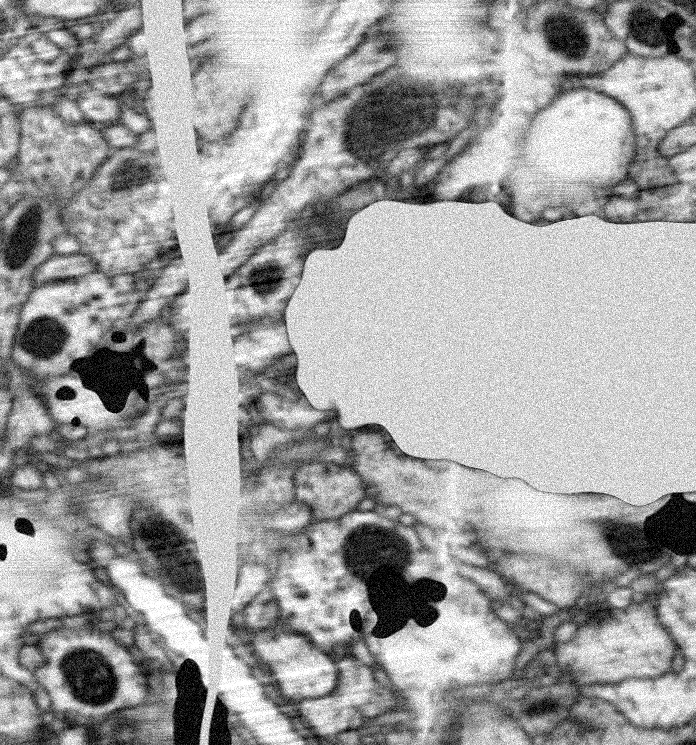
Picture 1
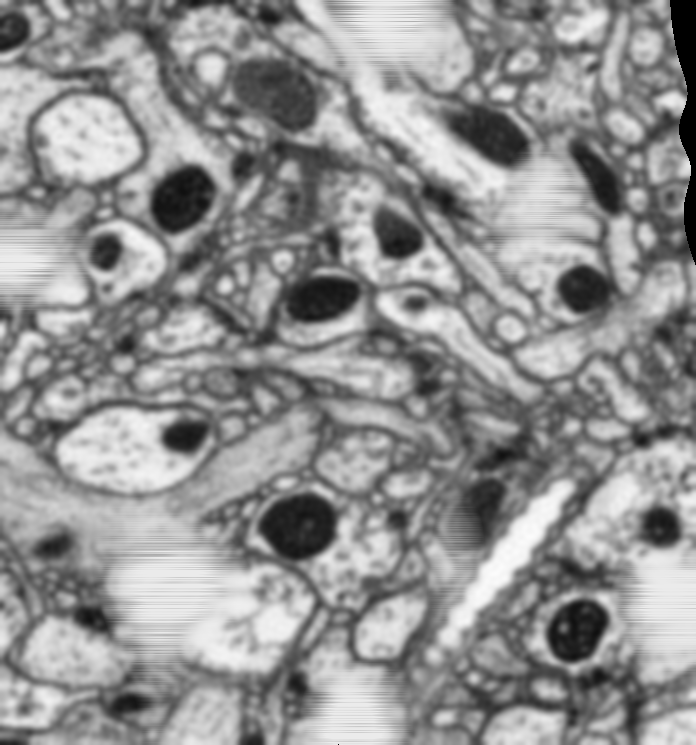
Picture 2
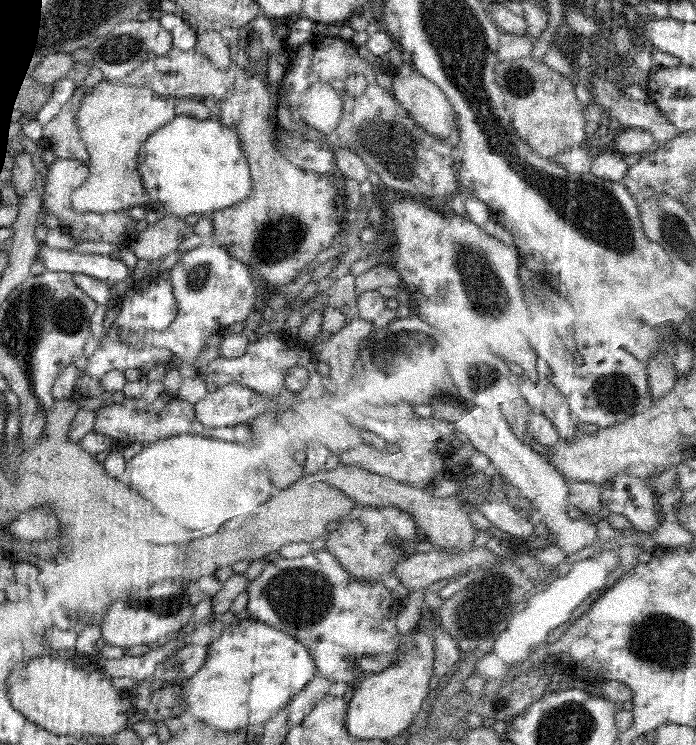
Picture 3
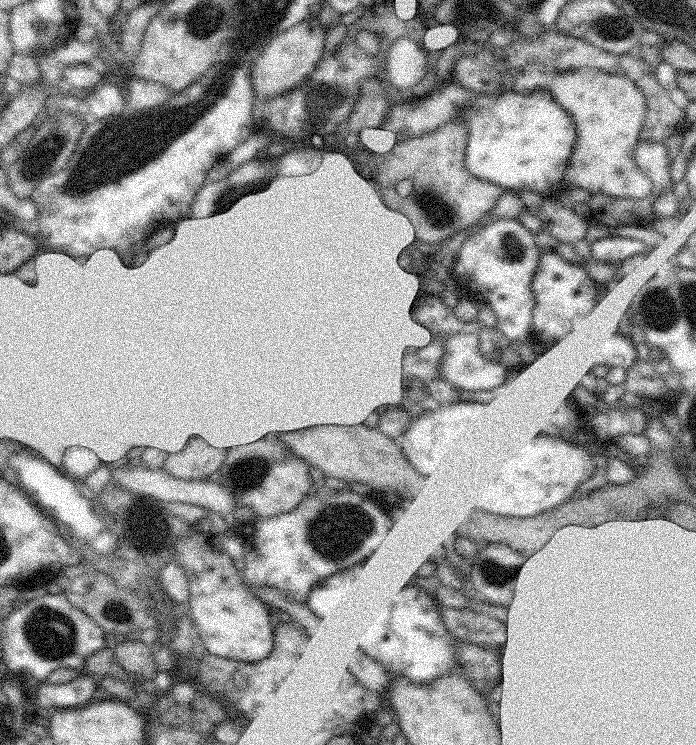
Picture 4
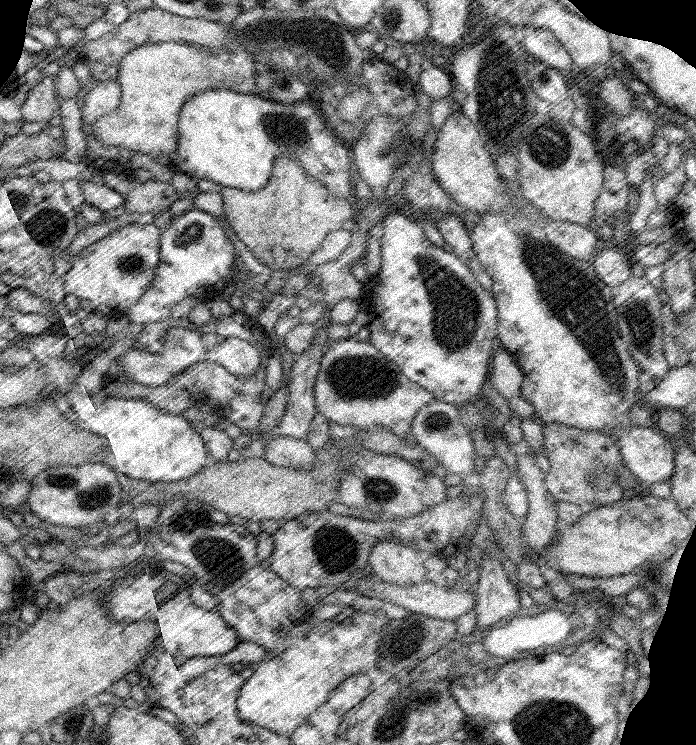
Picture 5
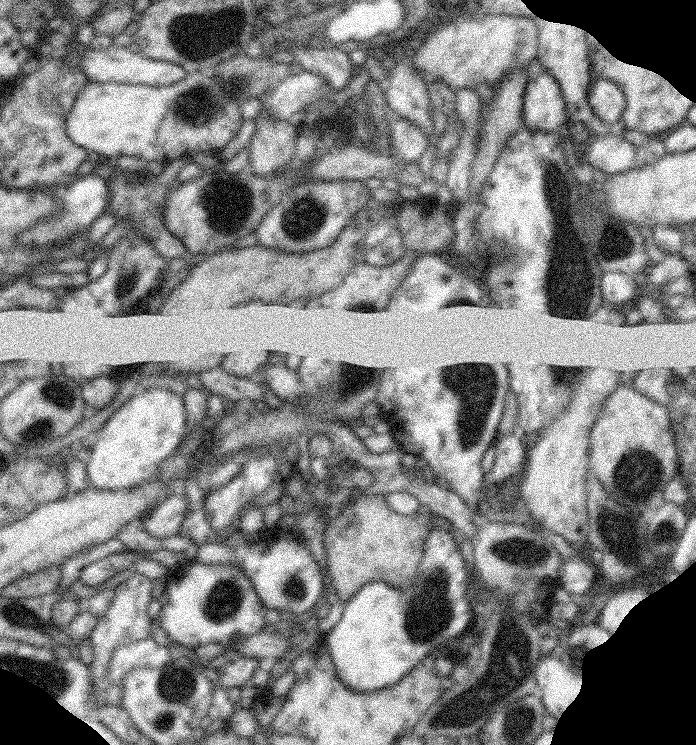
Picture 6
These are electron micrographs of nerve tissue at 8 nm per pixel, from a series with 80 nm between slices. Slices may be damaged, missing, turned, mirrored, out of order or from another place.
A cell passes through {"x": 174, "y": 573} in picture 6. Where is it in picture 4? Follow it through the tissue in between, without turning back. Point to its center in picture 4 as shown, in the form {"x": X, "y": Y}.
{"x": 566, "y": 315}

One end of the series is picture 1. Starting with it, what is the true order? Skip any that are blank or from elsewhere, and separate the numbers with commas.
1, 2, 3, 4, 5, 6

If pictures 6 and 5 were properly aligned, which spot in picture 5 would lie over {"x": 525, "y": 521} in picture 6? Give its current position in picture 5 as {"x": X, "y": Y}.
{"x": 426, "y": 161}

